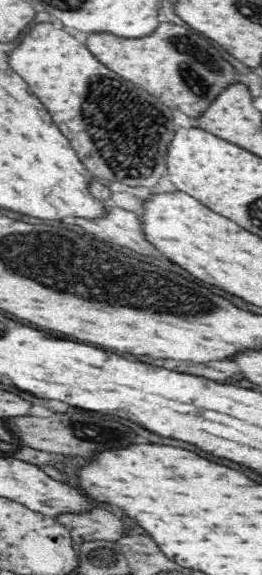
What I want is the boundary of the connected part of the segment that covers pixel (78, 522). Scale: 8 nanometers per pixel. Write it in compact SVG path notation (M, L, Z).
M93 507L82 512L59 513L55 517L70 531L70 537L75 543L84 541L107 540L117 541L123 536L123 523L105 509Z

